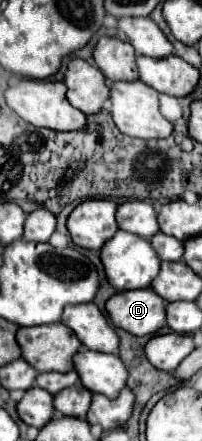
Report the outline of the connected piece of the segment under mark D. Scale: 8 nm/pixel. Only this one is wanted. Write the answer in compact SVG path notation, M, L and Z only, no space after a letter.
M151 288L117 292L105 310L117 328L135 336L155 334L165 324L165 302Z

